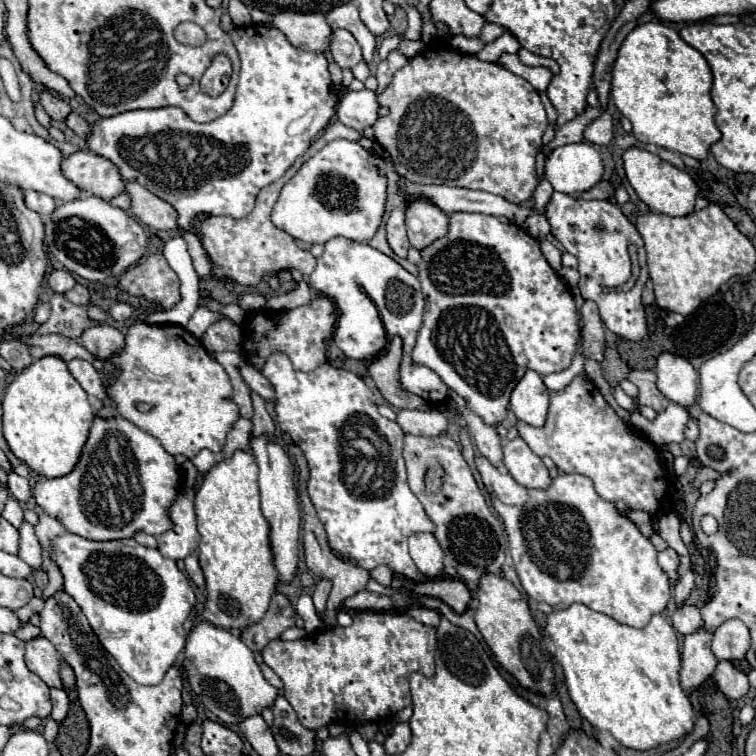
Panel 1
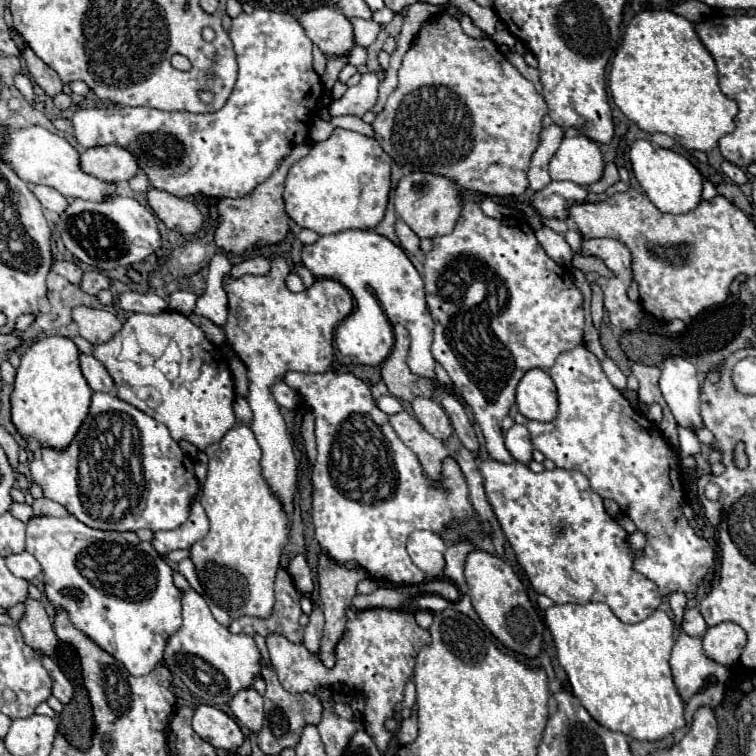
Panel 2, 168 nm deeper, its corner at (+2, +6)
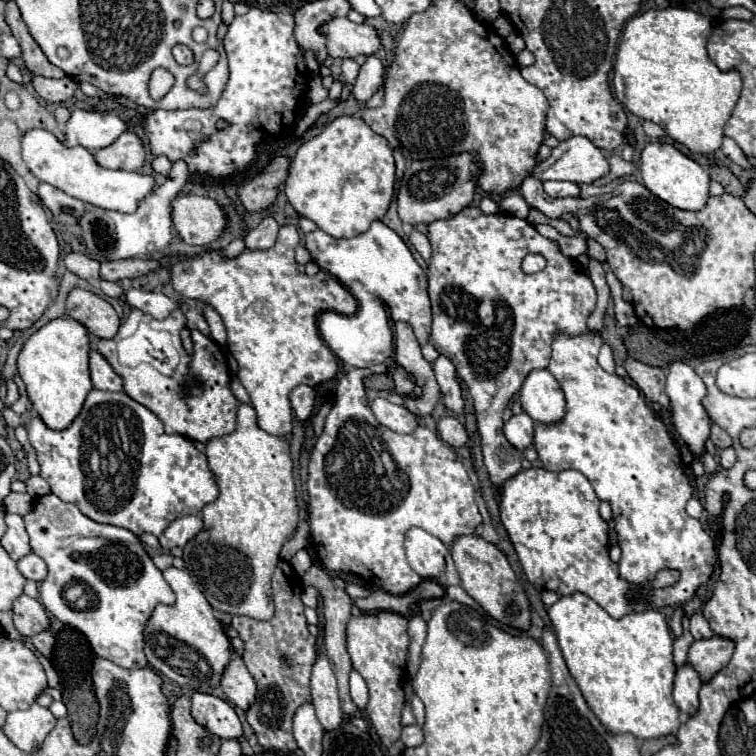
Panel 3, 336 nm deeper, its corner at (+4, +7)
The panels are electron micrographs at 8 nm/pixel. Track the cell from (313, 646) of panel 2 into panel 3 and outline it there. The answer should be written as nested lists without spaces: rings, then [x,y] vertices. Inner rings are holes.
[[[318,653],[316,663],[312,667],[310,689],[312,689],[312,705],[316,709],[316,717],[318,717],[320,725],[326,731],[338,729],[344,721],[344,713],[342,713],[340,701],[338,701],[336,677],[334,677],[328,657],[324,653]]]

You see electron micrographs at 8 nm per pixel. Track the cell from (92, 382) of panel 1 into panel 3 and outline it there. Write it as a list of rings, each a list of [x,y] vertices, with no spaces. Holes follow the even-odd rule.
[[[90,349],[90,379],[94,389],[122,391],[122,379],[112,371],[110,363],[96,349]]]

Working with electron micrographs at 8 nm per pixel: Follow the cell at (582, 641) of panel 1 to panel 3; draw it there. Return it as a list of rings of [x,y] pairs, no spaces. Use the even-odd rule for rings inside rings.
[[[582,593],[560,597],[550,609],[548,617],[558,637],[560,651],[568,665],[570,675],[578,683],[588,707],[600,719],[600,723],[612,733],[630,733],[636,739],[654,739],[670,735],[680,725],[680,709],[672,699],[672,683],[676,665],[672,661],[672,635],[666,619],[660,611],[648,609],[632,613],[622,619],[612,619],[600,605]]]

